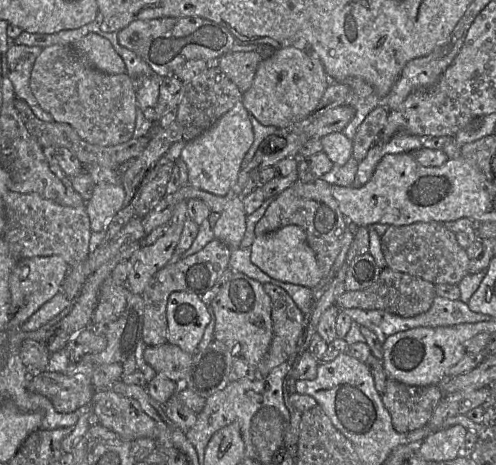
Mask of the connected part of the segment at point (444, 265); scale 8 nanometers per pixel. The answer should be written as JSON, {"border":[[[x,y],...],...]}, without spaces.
{"border":[[[416,222],[410,225],[402,225],[402,226],[389,225],[389,228],[385,232],[385,234],[381,237],[381,249],[385,257],[387,267],[395,271],[407,273],[415,277],[420,277],[426,281],[431,282],[434,285],[436,284],[458,284],[467,274],[469,274],[468,268],[469,268],[470,258],[468,257],[466,250],[463,249],[459,245],[457,238],[456,238],[456,234],[449,231],[444,226],[443,223],[445,222]]]}

